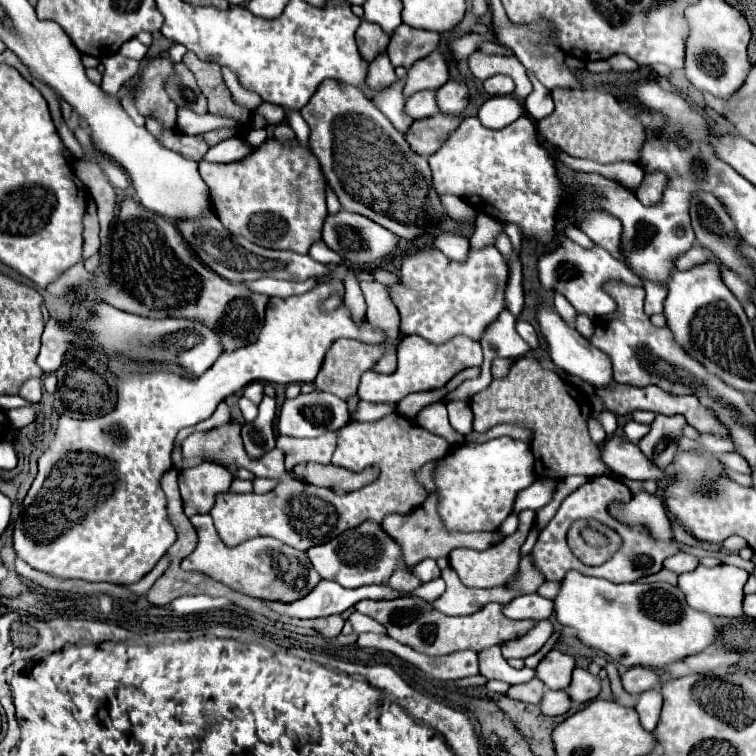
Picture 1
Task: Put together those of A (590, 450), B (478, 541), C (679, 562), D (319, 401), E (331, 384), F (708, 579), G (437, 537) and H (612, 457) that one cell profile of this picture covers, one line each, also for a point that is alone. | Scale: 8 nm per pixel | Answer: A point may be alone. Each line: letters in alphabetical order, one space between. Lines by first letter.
A
B G
C
D
E
F
H

